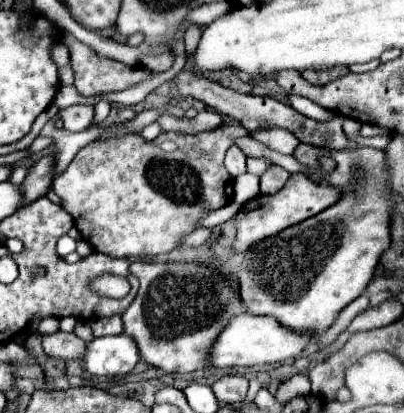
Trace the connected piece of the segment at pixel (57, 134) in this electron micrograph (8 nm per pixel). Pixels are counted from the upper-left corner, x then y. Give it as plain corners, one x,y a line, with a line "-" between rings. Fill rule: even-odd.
47,121
45,127
41,129
41,135
53,139
53,145
57,147
55,152
54,178
67,169
67,163
75,157
75,153
79,149
83,149
85,145
89,145
91,141
101,137
103,131
105,131
105,125
99,125
99,127
93,127
93,129
85,129
81,133
71,133
71,131
65,131
63,127
57,127
55,121

